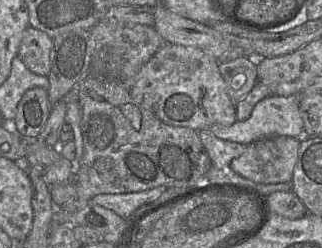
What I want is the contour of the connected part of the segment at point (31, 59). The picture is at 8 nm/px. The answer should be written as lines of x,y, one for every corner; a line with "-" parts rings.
30,25
24,31
17,57
33,73
48,76
51,70
52,49
53,38

